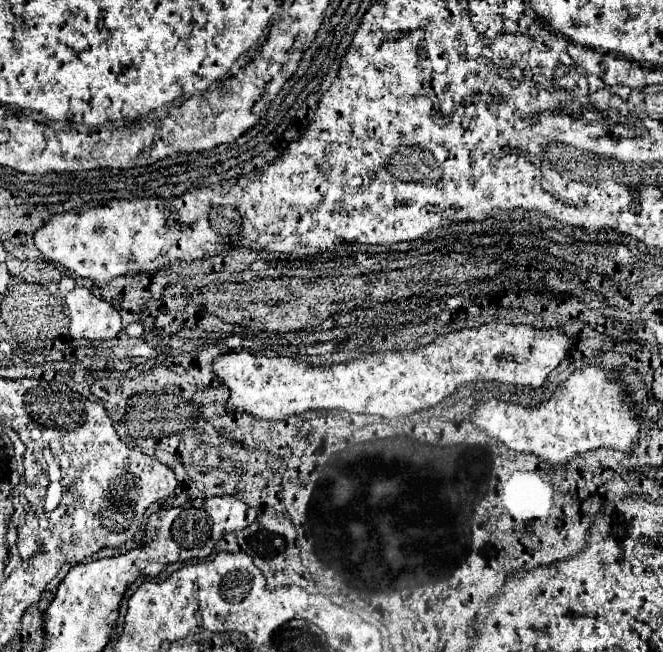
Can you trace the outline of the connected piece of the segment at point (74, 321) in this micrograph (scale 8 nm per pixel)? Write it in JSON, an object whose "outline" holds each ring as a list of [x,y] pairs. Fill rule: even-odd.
{"outline":[[[75,286],[67,296],[69,306],[69,334],[73,338],[89,338],[89,340],[105,340],[117,336],[123,330],[119,312],[97,298],[89,288]]]}

